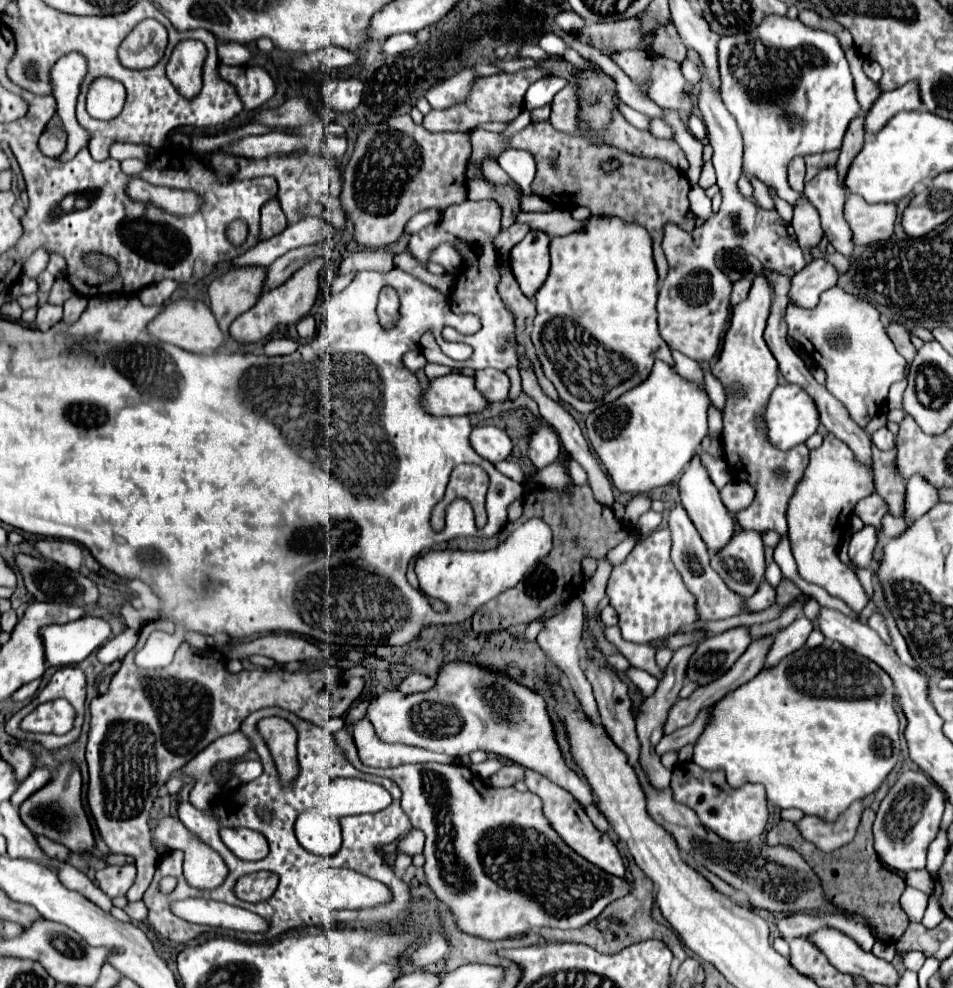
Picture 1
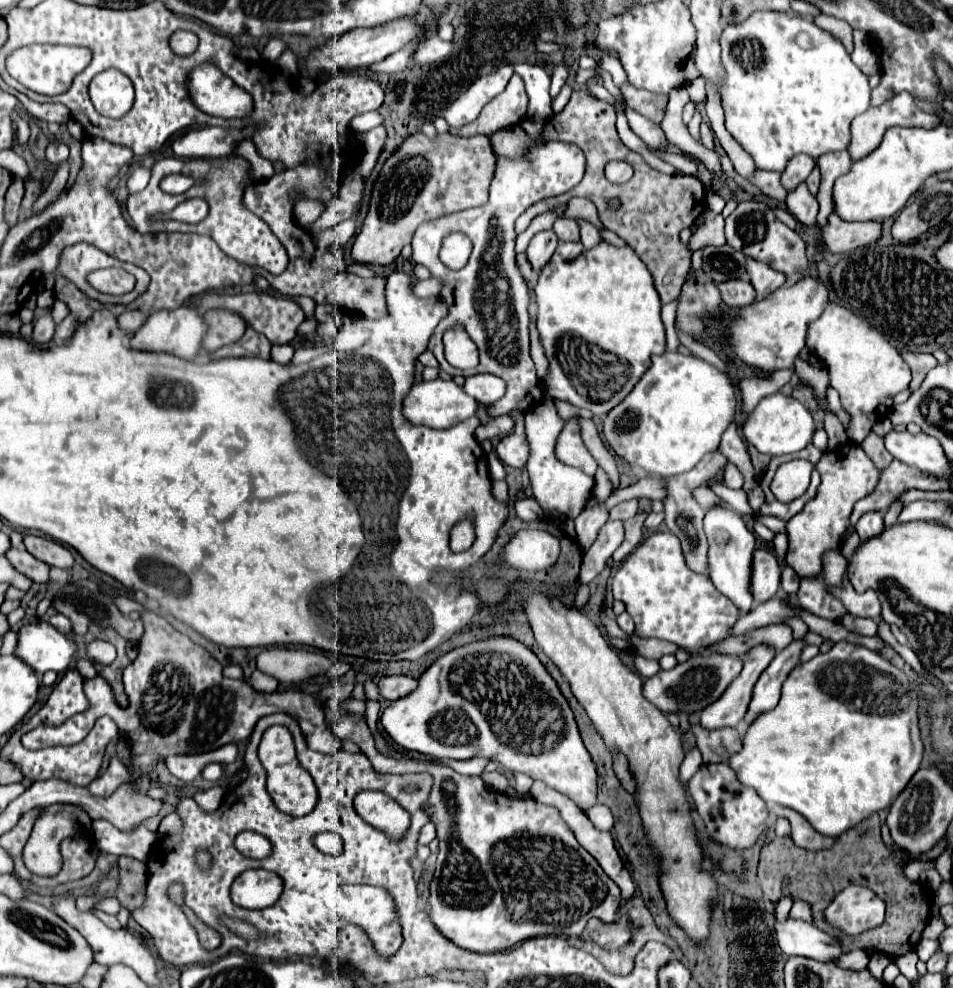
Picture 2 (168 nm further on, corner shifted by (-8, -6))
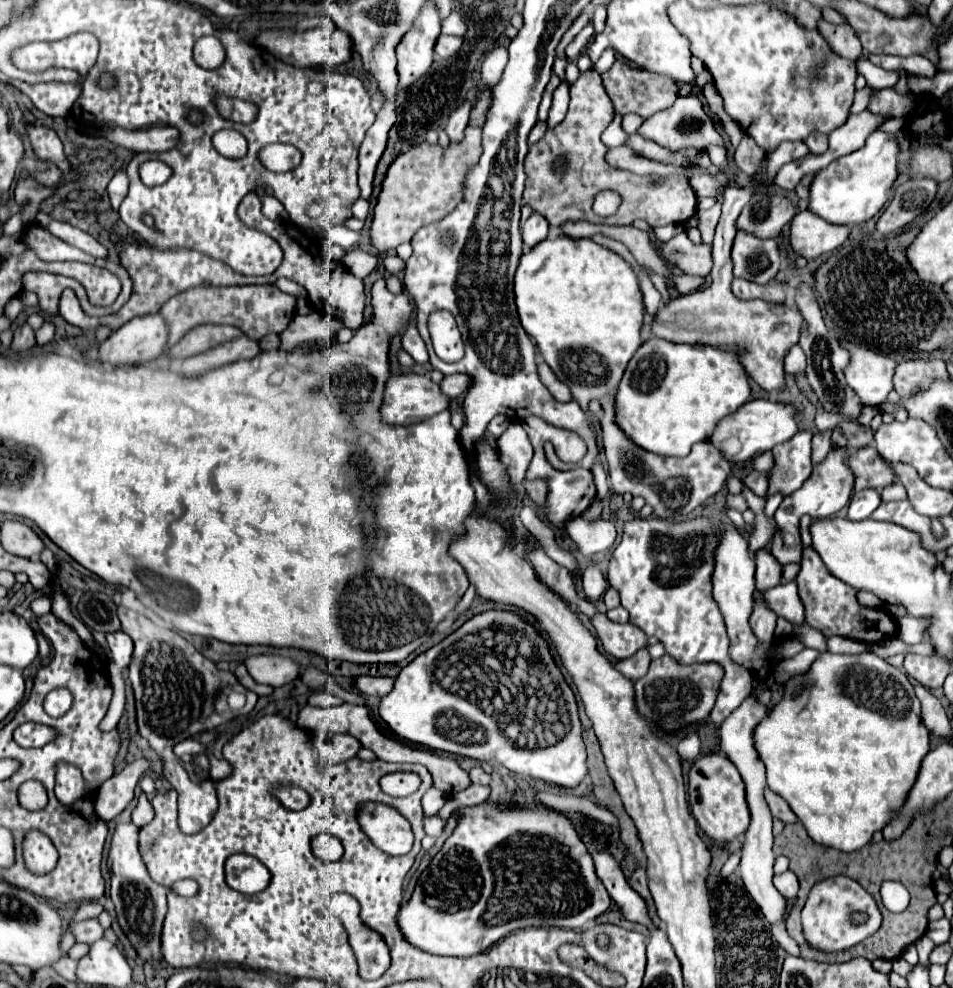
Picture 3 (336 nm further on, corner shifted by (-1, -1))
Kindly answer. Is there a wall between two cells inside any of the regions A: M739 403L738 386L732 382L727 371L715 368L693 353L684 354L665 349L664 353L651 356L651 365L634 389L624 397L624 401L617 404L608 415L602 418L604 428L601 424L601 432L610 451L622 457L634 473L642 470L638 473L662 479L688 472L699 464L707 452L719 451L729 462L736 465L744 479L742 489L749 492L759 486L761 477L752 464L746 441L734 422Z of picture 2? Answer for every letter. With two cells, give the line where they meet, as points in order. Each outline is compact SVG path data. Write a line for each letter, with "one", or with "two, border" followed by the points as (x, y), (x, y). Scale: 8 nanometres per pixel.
A: two, border (733, 421), (721, 434), (717, 450)

